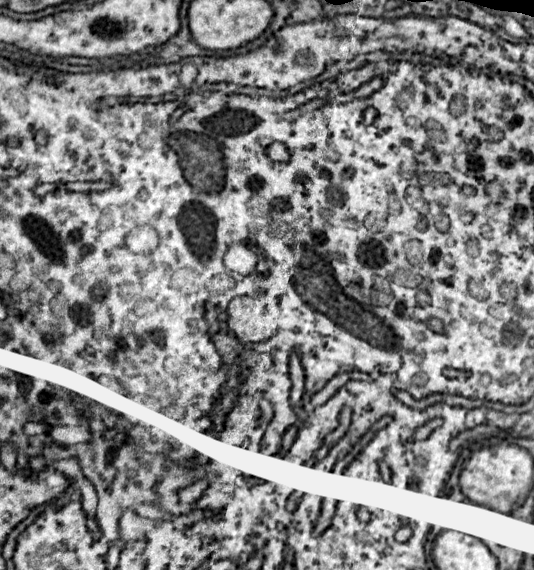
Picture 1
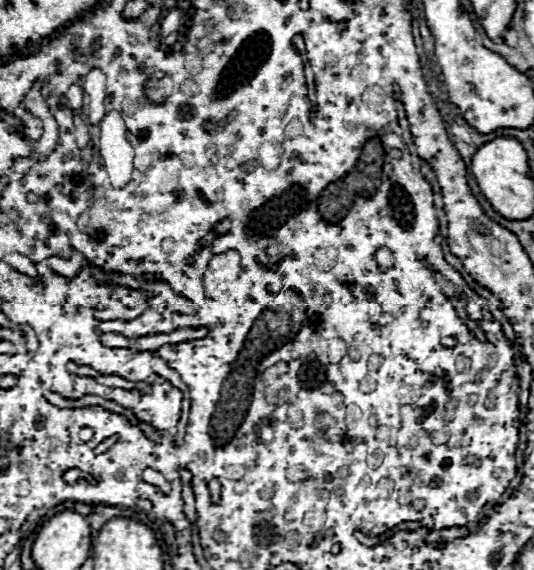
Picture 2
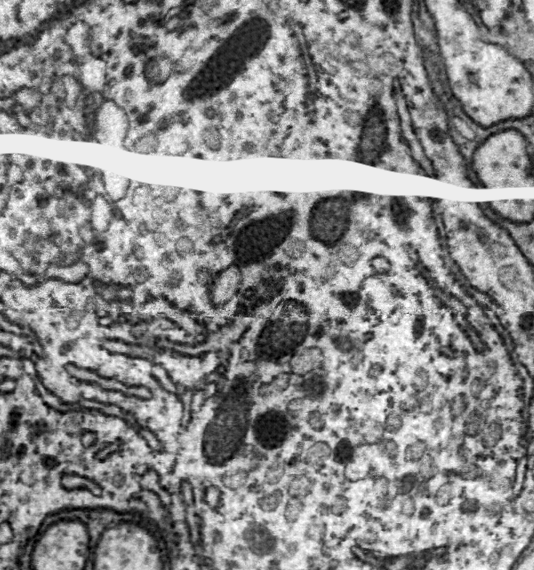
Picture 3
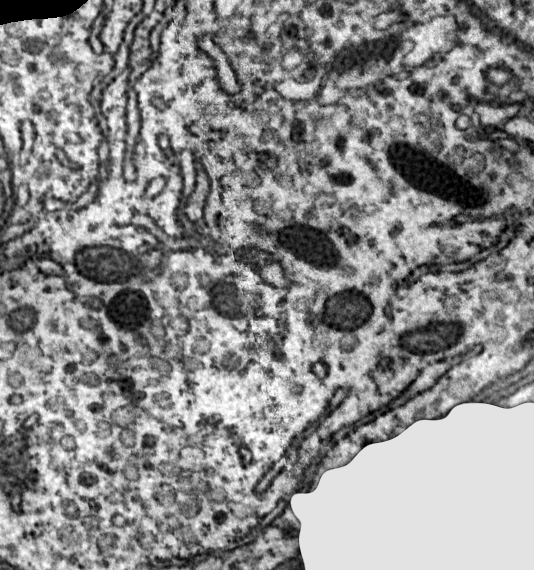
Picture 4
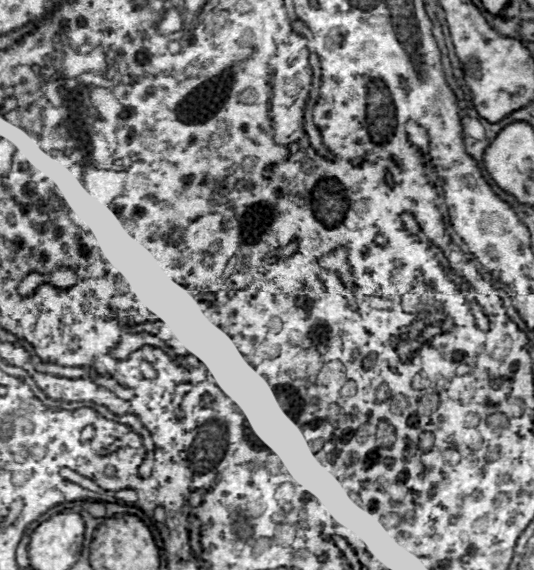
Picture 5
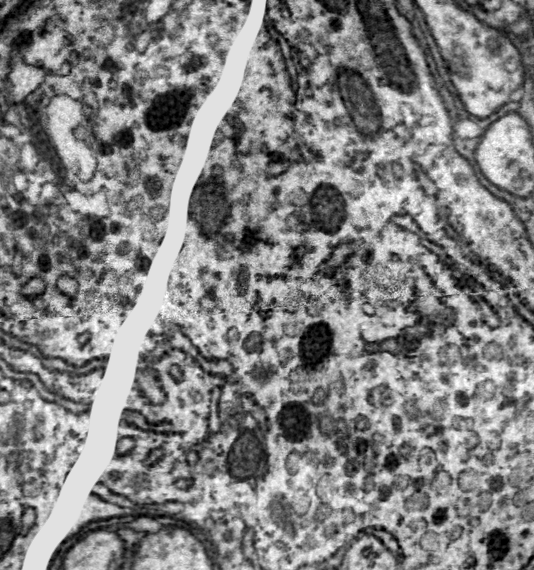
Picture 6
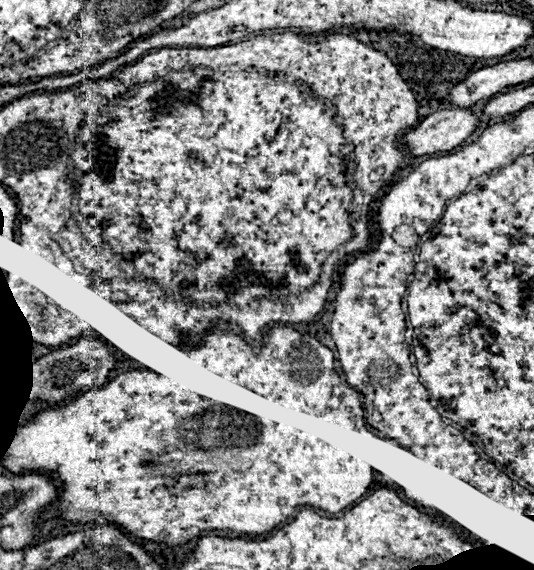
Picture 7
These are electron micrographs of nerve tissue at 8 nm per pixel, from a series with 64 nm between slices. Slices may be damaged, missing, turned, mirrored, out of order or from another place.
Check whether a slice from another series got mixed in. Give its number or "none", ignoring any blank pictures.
7

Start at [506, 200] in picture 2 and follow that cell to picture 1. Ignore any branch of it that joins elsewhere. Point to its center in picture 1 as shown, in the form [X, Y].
[218, 23]

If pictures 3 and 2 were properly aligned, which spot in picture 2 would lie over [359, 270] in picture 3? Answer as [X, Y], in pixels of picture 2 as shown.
[359, 256]

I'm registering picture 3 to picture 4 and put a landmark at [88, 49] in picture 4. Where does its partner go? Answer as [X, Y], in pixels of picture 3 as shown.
[9, 396]

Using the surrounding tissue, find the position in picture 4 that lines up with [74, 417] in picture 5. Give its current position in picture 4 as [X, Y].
[91, 123]

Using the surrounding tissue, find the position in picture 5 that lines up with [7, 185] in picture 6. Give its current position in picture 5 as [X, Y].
[18, 174]

